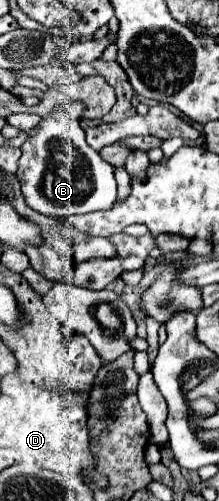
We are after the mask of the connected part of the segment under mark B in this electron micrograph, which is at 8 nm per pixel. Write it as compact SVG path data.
M82 103L70 107L56 107L46 119L30 129L28 141L22 145L22 157L18 159L16 177L22 185L26 203L48 217L74 217L108 209L116 199L114 167L106 163L98 151L94 151L80 127Z

